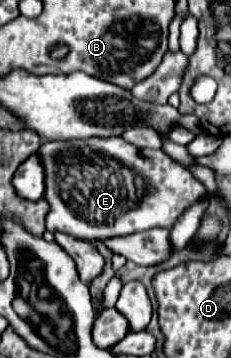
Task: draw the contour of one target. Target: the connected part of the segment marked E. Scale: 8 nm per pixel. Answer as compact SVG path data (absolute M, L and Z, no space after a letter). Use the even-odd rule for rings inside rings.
M91 137L91 139L69 139L69 141L49 141L49 143L43 143L41 149L41 159L43 159L43 167L45 167L45 199L49 201L51 205L51 211L47 215L47 229L57 233L57 231L63 231L63 233L69 233L69 235L75 235L79 239L89 239L89 241L105 241L105 239L111 239L111 237L123 237L123 235L131 235L131 233L139 233L139 231L147 231L147 229L153 229L153 227L167 227L171 229L177 221L177 217L195 201L207 197L207 189L185 169L181 167L179 163L175 163L171 157L167 157L161 149L137 149L133 147L131 143L127 143L123 137L107 137L107 139L101 139L101 137Z

